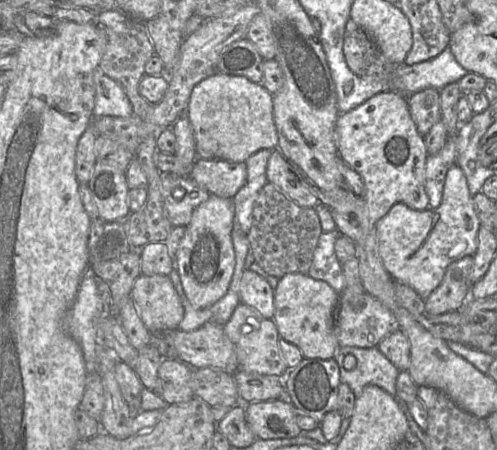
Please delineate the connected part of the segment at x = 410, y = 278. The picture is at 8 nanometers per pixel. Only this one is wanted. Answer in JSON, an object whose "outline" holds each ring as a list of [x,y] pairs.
{"outline":[[[455,164],[446,174],[442,201],[437,208],[418,211],[396,203],[379,221],[376,232],[379,257],[394,280],[406,284],[425,299],[442,282],[450,264],[474,255],[480,227],[466,175]]]}

